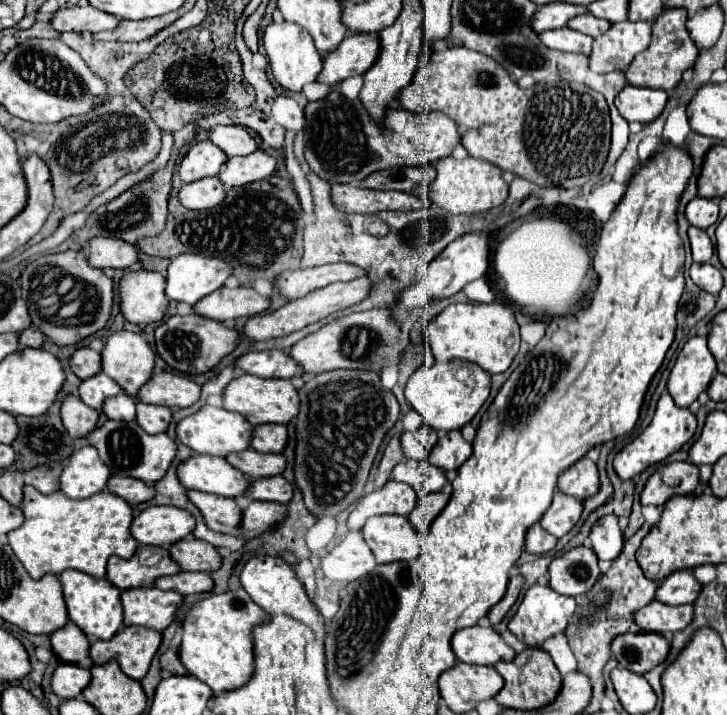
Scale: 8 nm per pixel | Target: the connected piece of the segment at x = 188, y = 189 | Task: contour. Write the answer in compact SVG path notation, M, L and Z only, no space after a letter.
M218 177L198 179L194 183L184 183L178 191L178 199L188 209L210 209L224 199L226 191Z

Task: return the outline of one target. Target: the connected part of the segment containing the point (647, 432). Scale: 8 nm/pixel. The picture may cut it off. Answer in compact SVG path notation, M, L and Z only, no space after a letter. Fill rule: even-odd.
M662 393L652 417L652 423L630 443L626 445L616 457L614 457L614 471L620 479L632 479L634 475L640 475L648 465L664 461L668 455L676 453L688 439L692 439L696 431L696 417L690 409L680 409L674 405L672 397L668 393Z

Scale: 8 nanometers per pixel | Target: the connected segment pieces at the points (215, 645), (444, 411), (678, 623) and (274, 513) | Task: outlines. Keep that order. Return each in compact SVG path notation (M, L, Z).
M244 589L226 591L222 595L208 595L200 605L182 617L180 661L190 675L204 681L214 693L230 691L244 685L254 669L252 627L266 619L266 613L250 599Z
M452 359L450 363L434 361L430 367L420 365L406 383L408 403L424 417L424 421L436 431L460 429L478 413L490 395L490 375L474 363L462 363L462 359Z
M652 601L642 611L634 613L634 623L642 631L668 635L684 629L692 621L692 605L664 605L660 601Z
M252 501L242 511L240 527L236 529L238 539L252 539L266 533L272 525L276 525L282 515L286 515L286 507L268 501Z

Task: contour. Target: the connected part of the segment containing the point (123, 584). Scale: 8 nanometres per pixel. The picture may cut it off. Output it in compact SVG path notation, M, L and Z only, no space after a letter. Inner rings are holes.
M160 549L160 553L162 553L162 559L156 565L142 565L138 553L134 553L134 557L130 559L110 557L106 577L112 585L116 585L122 591L132 587L150 587L158 577L174 575L180 571L180 567L168 555L166 549Z

